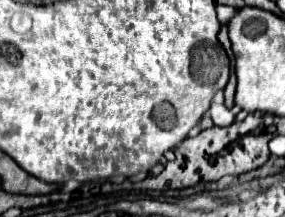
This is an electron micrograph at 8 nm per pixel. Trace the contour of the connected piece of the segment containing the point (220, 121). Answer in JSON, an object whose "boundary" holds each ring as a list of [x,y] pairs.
{"boundary":[[[216,93],[214,99],[212,99],[210,117],[212,117],[212,123],[214,123],[216,127],[228,127],[228,125],[234,123],[234,113],[224,105],[222,93]]]}

